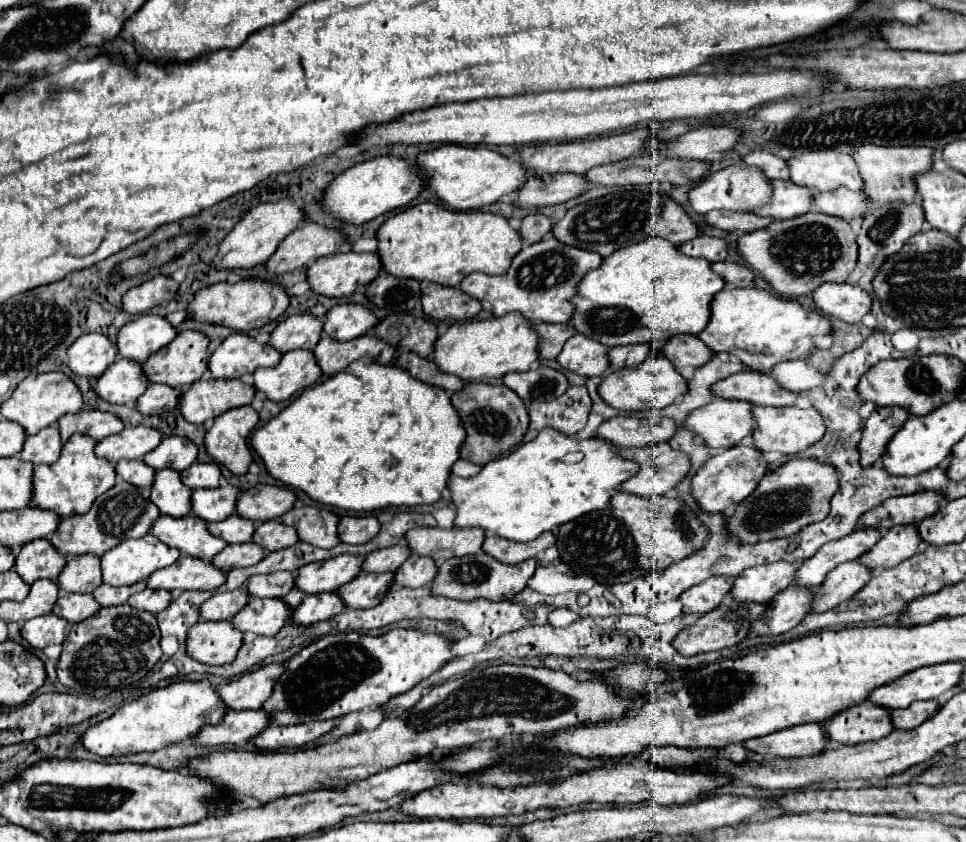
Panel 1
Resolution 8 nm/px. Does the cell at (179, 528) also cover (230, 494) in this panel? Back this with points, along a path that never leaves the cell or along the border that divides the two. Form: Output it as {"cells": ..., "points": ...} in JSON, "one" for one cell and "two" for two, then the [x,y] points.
{"cells":"two","points":[[193,514],[196,514],[198,517],[200,517],[200,519],[204,519],[204,521],[207,521],[209,524]]}

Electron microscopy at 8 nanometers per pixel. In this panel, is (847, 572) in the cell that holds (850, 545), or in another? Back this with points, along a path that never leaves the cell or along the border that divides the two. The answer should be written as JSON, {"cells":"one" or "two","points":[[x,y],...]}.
{"cells":"two","points":[[817,588],[825,583],[828,573],[836,570],[836,567],[839,567],[842,563],[860,560]]}

